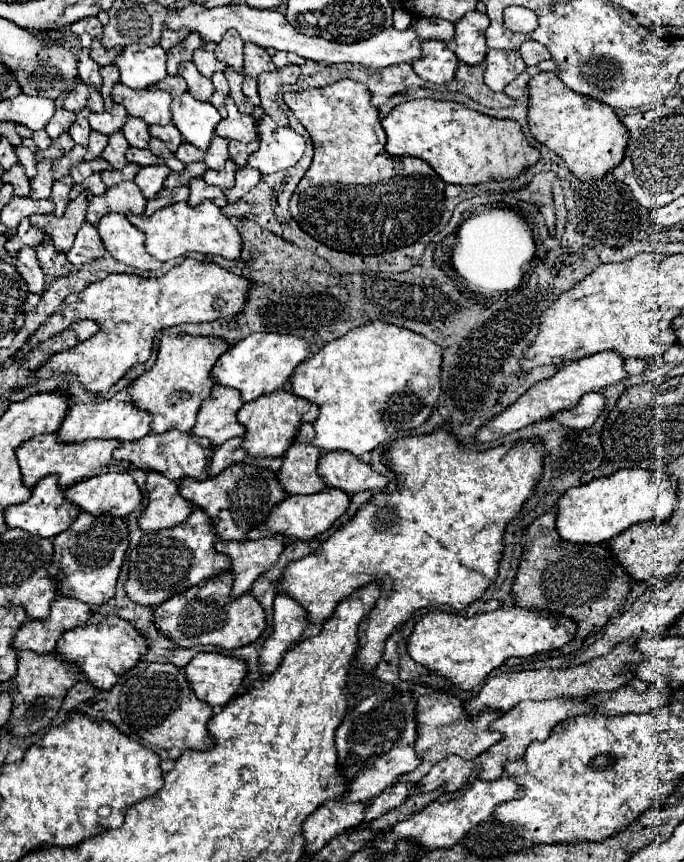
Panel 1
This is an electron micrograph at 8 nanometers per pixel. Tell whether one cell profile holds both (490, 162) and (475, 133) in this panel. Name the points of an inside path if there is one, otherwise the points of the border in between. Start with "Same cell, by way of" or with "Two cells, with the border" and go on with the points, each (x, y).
Same cell, by way of (491, 155), (483, 153)

